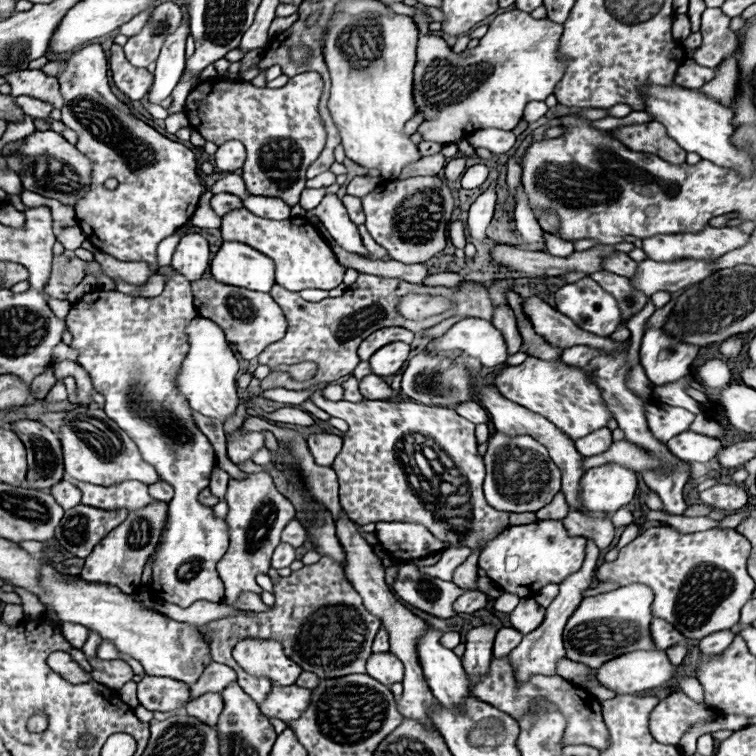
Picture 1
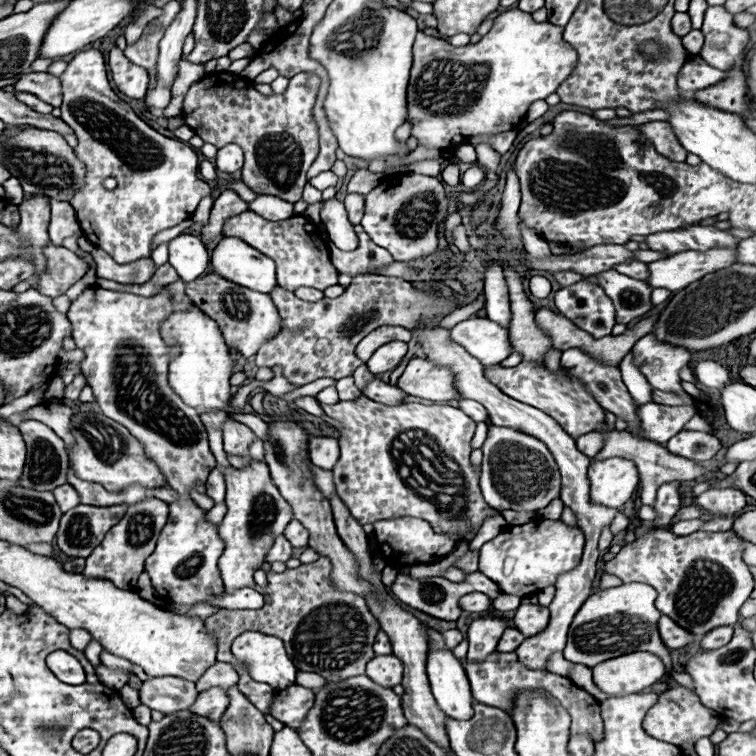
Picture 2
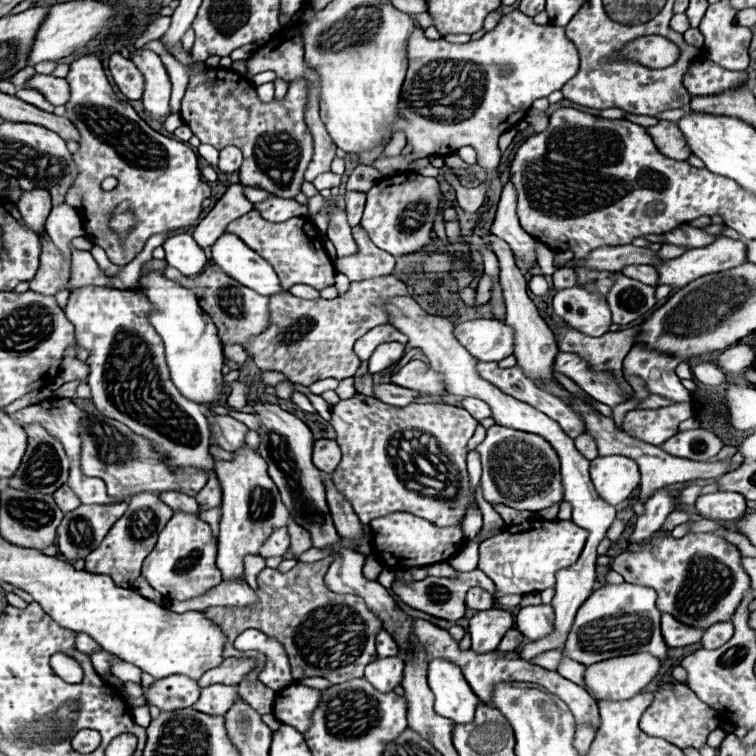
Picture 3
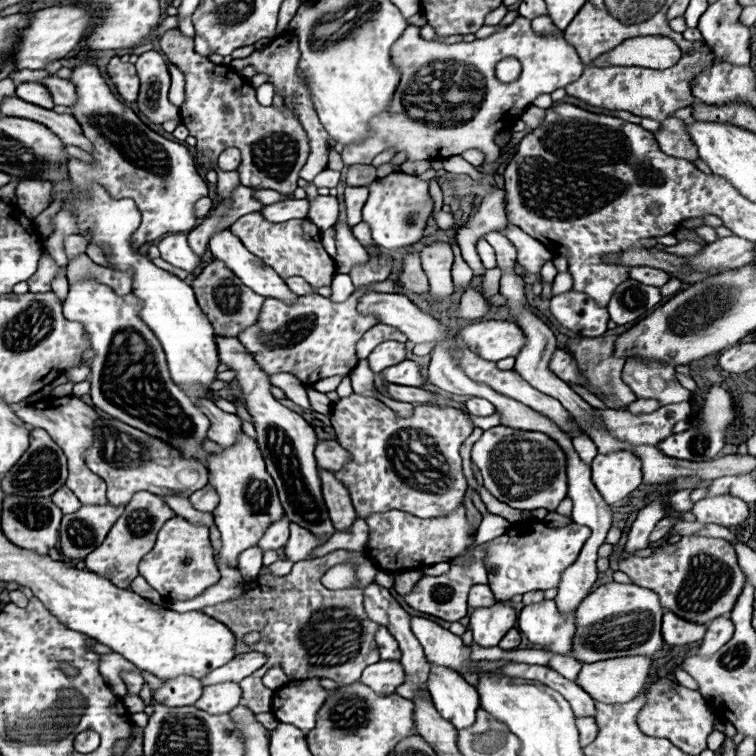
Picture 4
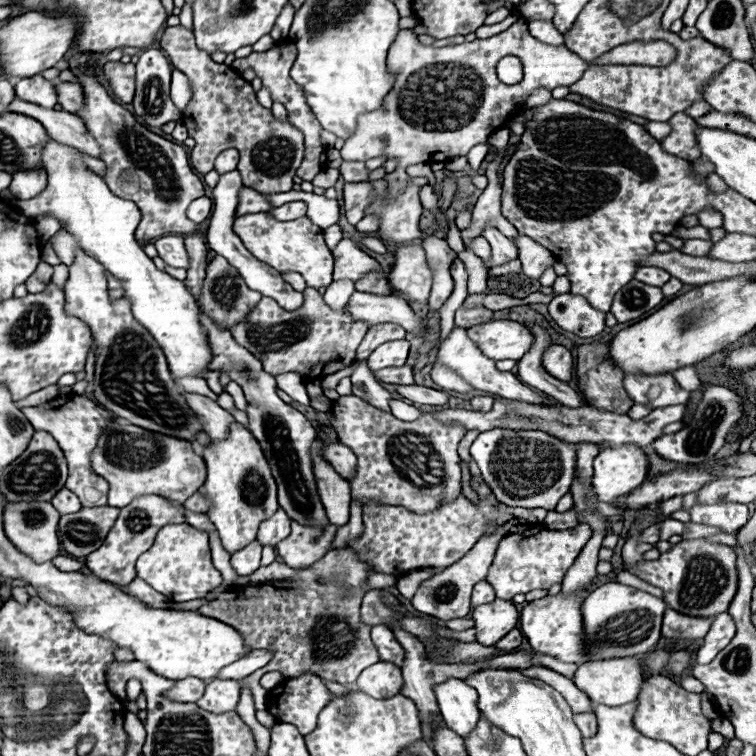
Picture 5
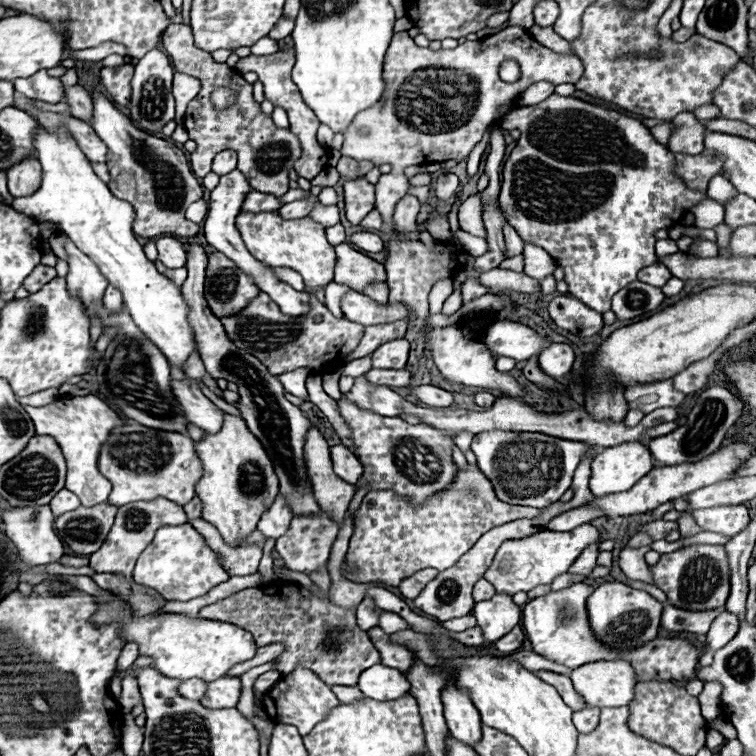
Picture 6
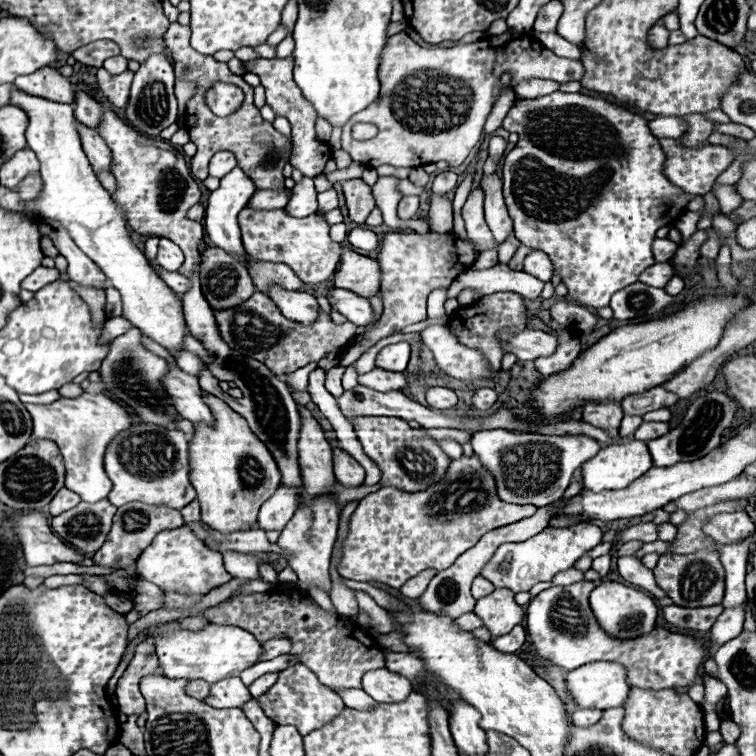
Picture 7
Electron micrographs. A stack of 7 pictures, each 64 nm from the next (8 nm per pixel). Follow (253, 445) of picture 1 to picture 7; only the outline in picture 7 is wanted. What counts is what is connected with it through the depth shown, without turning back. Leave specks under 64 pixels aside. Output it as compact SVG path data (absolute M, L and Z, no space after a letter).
M170 366L168 376L164 376L164 388L182 418L194 424L206 424L206 426L216 424L216 418L212 416L208 404L202 398L202 390L198 386L196 376L184 374L180 368Z

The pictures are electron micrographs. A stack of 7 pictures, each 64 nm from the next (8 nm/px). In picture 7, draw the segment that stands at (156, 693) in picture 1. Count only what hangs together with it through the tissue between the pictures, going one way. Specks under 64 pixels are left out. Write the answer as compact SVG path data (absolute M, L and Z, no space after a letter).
M190 680L184 690L186 690L188 696L198 698L198 700L204 700L208 696L208 688L210 688L210 684L204 682L204 680Z

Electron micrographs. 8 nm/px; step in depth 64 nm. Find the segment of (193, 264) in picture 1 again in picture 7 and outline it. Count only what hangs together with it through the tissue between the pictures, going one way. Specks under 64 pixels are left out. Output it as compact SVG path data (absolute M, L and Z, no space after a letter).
M160 238L156 264L166 268L166 270L178 270L184 264L184 254L182 254L182 250L172 240Z

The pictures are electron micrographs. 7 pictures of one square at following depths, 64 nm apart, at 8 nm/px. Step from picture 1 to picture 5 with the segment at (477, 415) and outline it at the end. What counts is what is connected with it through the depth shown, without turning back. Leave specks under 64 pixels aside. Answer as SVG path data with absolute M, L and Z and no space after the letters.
M474 396L474 398L470 400L472 410L478 410L478 412L488 412L488 410L492 410L492 404L494 404L494 400L492 400L490 396Z

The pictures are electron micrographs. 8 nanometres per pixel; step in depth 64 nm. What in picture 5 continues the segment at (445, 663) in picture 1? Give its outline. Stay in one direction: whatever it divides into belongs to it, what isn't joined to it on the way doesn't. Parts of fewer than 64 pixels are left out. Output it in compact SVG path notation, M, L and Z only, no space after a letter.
M450 678L450 680L444 680L442 684L436 684L434 694L444 722L454 732L458 732L460 736L466 736L470 728L476 728L480 710L476 708L478 692L472 686L468 686L460 678Z

